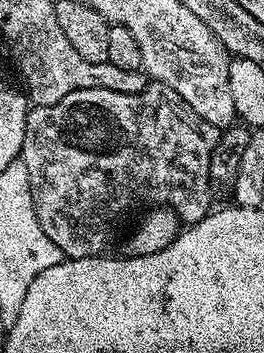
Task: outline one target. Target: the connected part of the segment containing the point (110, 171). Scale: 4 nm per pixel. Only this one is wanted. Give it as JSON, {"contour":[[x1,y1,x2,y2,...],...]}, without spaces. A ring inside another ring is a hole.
{"contour":[[157,81,147,82,146,88,140,93,116,93,112,89,80,89,68,93,56,105,47,107,31,106,26,113,26,128,24,129,24,145,20,161,24,169,28,169,28,181,32,189,32,205,36,209,36,217,40,221,40,229,48,233,52,245,62,250,68,259,88,259,98,257,110,243,110,226,114,219,121,217,125,211,133,209,137,203,146,205,161,205,169,209,183,224,199,223,211,210,212,196,208,181,208,161,212,157,212,149,218,144,219,128,212,126,186,104,172,89,168,89]]}

